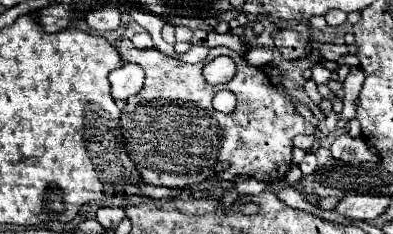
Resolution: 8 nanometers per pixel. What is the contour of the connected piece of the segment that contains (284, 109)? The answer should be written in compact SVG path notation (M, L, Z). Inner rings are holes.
M128 39L120 43L118 51L122 61L136 63L146 73L142 91L126 101L120 125L128 157L150 185L184 187L208 177L254 177L278 183L292 167L292 139L300 133L316 133L316 127L296 111L288 95L280 93L262 69L248 65L244 57L228 47L210 49L208 57L196 65L166 57L158 49L140 51ZM218 55L228 55L236 61L236 75L224 85L210 85L202 75L202 67ZM222 89L236 95L242 111L224 115L212 109L212 97ZM138 137L146 137L146 141L140 143ZM248 139L252 139L252 147Z

